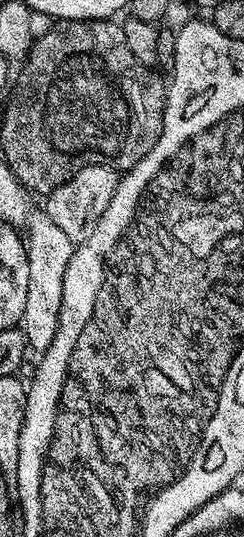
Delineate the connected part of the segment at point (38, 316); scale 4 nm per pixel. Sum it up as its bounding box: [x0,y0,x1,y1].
[20,212,76,352]

